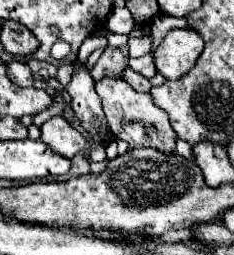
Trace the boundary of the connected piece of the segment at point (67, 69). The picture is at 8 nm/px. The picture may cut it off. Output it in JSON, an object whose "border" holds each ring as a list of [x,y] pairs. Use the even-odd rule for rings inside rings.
{"border":[[[73,60],[73,64],[63,64],[59,70],[57,70],[57,80],[63,84],[63,86],[67,86],[69,84],[69,80],[71,80],[71,74],[75,72],[75,68],[79,66],[79,60]]]}

